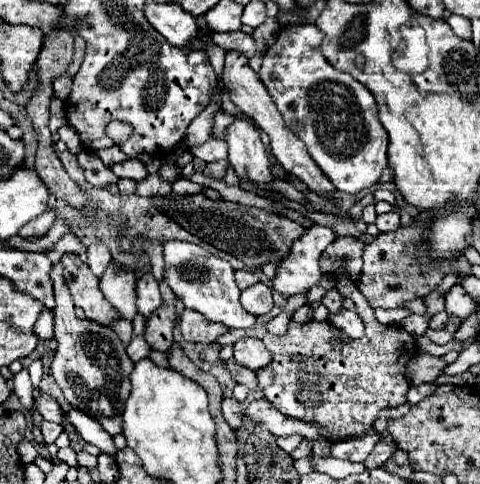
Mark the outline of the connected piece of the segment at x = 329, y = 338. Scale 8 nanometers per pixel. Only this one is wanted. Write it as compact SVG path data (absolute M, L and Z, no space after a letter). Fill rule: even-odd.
M350 279L338 280L336 288L344 296L351 298L356 305L356 313L364 323L364 335L360 339L350 339L338 335L334 327L328 321L308 321L304 325L296 323L294 319L288 323L288 331L284 335L264 335L264 345L272 353L272 365L266 367L262 373L258 373L260 389L264 391L266 399L286 417L300 419L306 423L316 423L324 427L323 434L330 437L331 441L346 439L346 437L358 437L360 433L366 433L372 429L378 411L388 407L398 407L406 403L406 393L410 389L408 381L404 379L404 369L410 361L410 357L416 355L416 337L404 331L398 325L382 325L376 321L374 311L370 305L366 305L366 299L358 291L356 284Z

